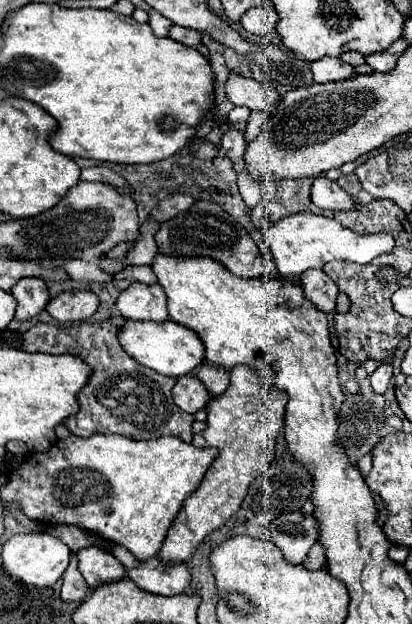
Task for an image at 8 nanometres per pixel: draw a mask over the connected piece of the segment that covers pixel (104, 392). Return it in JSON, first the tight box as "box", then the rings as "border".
{"box":[22,322,194,442],"border":[[[100,322],[100,324],[74,324],[74,326],[60,326],[60,324],[36,324],[32,326],[26,334],[24,334],[24,342],[22,348],[26,352],[46,352],[46,354],[74,354],[80,356],[82,360],[86,360],[94,372],[88,380],[88,386],[82,388],[82,392],[78,394],[78,402],[80,402],[80,412],[70,416],[64,426],[76,434],[76,436],[92,436],[98,432],[108,432],[108,434],[120,434],[132,440],[150,440],[150,438],[160,438],[160,436],[176,436],[184,442],[192,442],[192,424],[194,424],[194,416],[182,412],[174,400],[172,400],[172,386],[176,384],[176,378],[172,376],[160,376],[154,370],[148,370],[144,366],[140,366],[134,358],[130,358],[128,354],[124,354],[122,346],[118,344],[118,326],[112,326],[108,322]]]}

